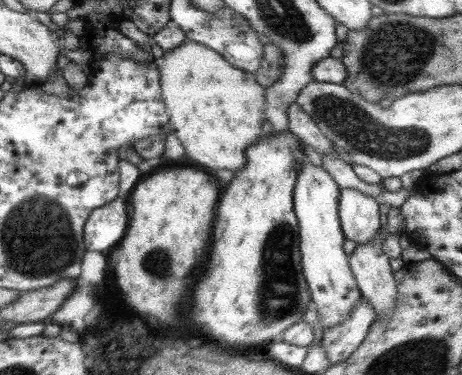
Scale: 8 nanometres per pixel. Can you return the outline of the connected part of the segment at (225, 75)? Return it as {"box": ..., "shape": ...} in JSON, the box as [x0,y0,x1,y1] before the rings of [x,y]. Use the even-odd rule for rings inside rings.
{"box":[159,40,266,172],"shape":[[[188,40],[173,51],[163,52],[160,58],[159,79],[161,99],[169,116],[168,131],[180,141],[184,154],[213,172],[217,169],[241,171],[246,162],[245,149],[262,137],[261,125],[266,119],[264,82],[251,73],[235,69],[209,48]]]}

